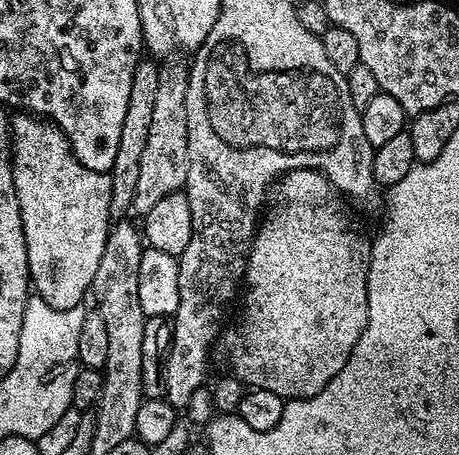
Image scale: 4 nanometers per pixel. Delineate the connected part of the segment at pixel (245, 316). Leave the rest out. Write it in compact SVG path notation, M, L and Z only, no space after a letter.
M292 169L290 172L283 174L271 186L270 196L266 201L266 213L268 209L268 218L259 222L256 235L252 239L252 250L248 253L248 268L244 271L244 280L242 282L242 297L244 293L244 306L240 309L240 314L236 317L236 322L232 326L229 324L222 333L222 345L224 341L224 357L228 360L228 369L233 378L239 381L241 386L248 389L265 389L266 391L274 391L274 395L285 399L299 399L301 397L313 397L318 395L318 391L322 391L326 387L326 383L330 379L334 379L334 375L338 375L338 371L342 371L342 367L346 367L346 359L350 359L350 351L354 351L354 343L358 343L358 339L362 339L362 331L366 331L366 319L368 318L368 264L372 258L372 246L369 238L364 238L364 233L360 229L356 229L356 221L352 218L352 213L348 210L349 202L337 190L333 189L326 177L323 177L317 169Z

